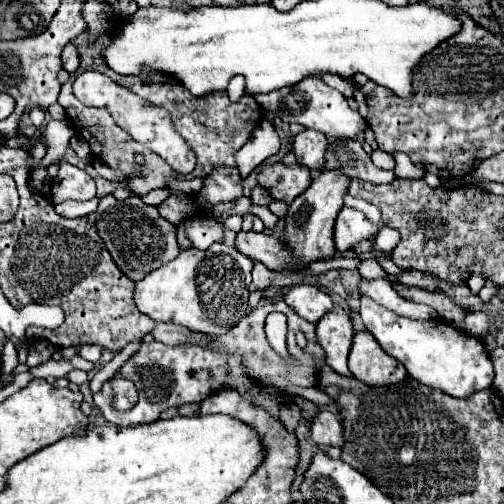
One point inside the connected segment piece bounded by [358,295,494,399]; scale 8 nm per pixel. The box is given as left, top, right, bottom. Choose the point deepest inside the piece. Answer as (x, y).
(434, 353)

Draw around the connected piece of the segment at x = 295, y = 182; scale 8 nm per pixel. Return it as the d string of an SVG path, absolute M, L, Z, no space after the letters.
M280 163L260 171L258 181L262 187L270 189L270 195L276 201L284 201L286 205L290 205L294 197L312 183L310 171L306 167L284 167Z

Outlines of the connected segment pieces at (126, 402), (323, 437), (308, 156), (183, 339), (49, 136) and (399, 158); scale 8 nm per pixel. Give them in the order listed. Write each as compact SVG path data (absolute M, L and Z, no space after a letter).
M116 375L112 379L112 391L114 391L114 409L118 411L128 411L136 405L136 387L132 381L126 381L124 377Z
M320 411L312 421L312 441L320 447L340 447L344 443L344 429L340 419L330 411Z
M304 129L298 135L294 135L292 151L296 153L298 163L310 167L310 169L320 169L324 165L324 151L326 151L326 137L324 133L318 133L316 129Z
M156 323L156 327L152 329L152 337L166 343L166 345L180 345L180 343L202 343L202 345L210 345L210 337L202 335L202 333L194 333L190 329L184 329L182 325L174 325L174 323Z
M68 119L62 121L48 121L46 127L42 129L42 137L44 137L44 145L46 145L46 155L42 159L42 165L52 165L52 163L60 163L66 155L68 149L68 141L74 135L74 127L70 125Z
M394 153L394 159L396 159L396 177L398 179L422 179L424 177L424 171L420 167L416 167L404 153Z

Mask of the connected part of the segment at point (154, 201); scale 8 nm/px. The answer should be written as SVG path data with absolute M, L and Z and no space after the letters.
M156 189L156 191L150 191L148 195L144 195L142 199L144 199L144 203L148 203L148 205L160 205L166 197L170 195L170 189Z

